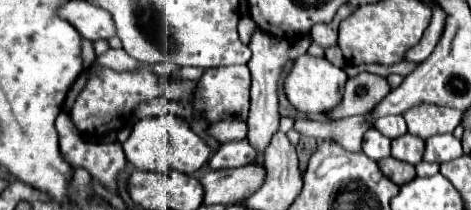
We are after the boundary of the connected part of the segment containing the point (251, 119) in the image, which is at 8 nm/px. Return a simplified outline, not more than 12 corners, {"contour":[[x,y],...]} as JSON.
{"contour":[[256,29],[248,63],[248,141],[264,165],[278,131],[278,77],[313,40],[292,46]]}

